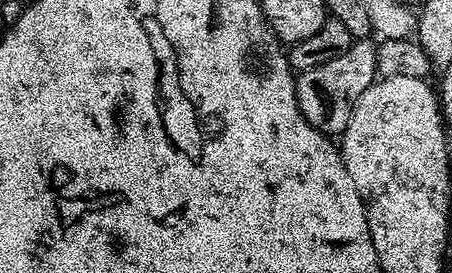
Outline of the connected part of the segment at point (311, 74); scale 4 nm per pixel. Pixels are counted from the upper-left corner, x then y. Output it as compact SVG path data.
M370 38L355 39L349 50L340 54L340 58L332 58L332 62L297 73L294 89L304 118L313 128L319 128L331 138L341 137L345 132L360 94L364 94L378 76L378 50L375 41L372 41Z

